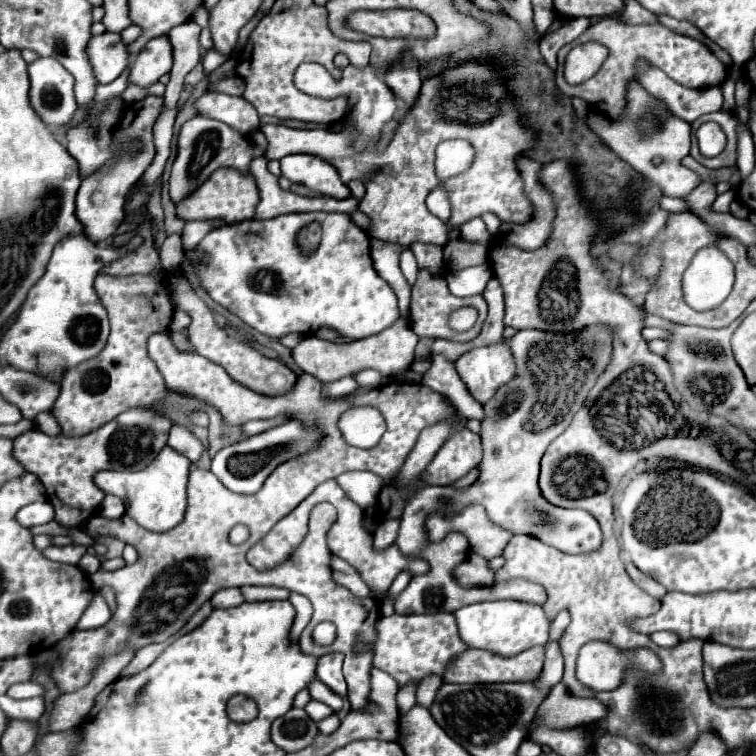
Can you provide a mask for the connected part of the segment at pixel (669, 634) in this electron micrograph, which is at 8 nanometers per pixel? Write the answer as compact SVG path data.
M659 631L659 633L653 633L651 635L653 643L659 645L659 647L673 647L679 643L679 635L673 633L673 631Z

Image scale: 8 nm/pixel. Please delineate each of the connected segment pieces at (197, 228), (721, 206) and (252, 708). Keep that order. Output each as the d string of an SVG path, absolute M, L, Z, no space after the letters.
M209 219L209 221L187 221L183 227L183 233L181 233L183 249L185 251L195 249L197 243L211 231L211 223L213 223L213 219Z
M729 189L729 191L725 191L723 195L719 195L717 199L715 199L715 203L713 203L713 209L715 211L729 211L729 203L735 199L735 191L733 189Z
M235 695L227 703L227 713L237 723L249 723L257 717L257 705L245 695Z

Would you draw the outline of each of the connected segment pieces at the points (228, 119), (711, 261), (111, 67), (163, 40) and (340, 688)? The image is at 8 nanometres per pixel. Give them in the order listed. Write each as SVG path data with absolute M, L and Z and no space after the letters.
M205 93L199 101L199 115L219 119L239 131L241 135L255 133L259 127L259 115L243 97L231 97L225 93Z
M717 245L703 247L683 275L683 297L693 309L713 309L732 290L734 266Z
M117 33L91 37L85 47L97 83L111 83L129 65L129 53Z
M167 35L151 39L145 49L135 55L131 63L131 83L139 87L149 87L157 83L161 75L169 73L173 65L173 47Z
M327 653L319 657L319 663L317 663L317 677L337 695L347 695L347 685L341 673L343 659L345 659L343 653Z

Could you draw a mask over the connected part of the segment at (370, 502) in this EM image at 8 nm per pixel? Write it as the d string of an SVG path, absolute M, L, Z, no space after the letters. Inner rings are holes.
M352 471L351 475L340 475L336 478L340 487L348 492L347 497L363 509L377 505L377 495L381 491L381 477L369 471Z

